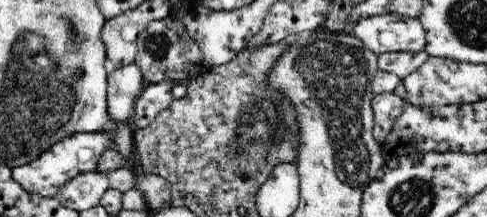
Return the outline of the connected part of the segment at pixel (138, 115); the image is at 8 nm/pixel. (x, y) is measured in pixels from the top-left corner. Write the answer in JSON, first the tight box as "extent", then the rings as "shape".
{"extent":[133,80,175,127],"shape":[[[172,80],[150,83],[141,91],[134,105],[133,127],[148,127],[160,112],[170,107],[171,91],[175,84]]]}

